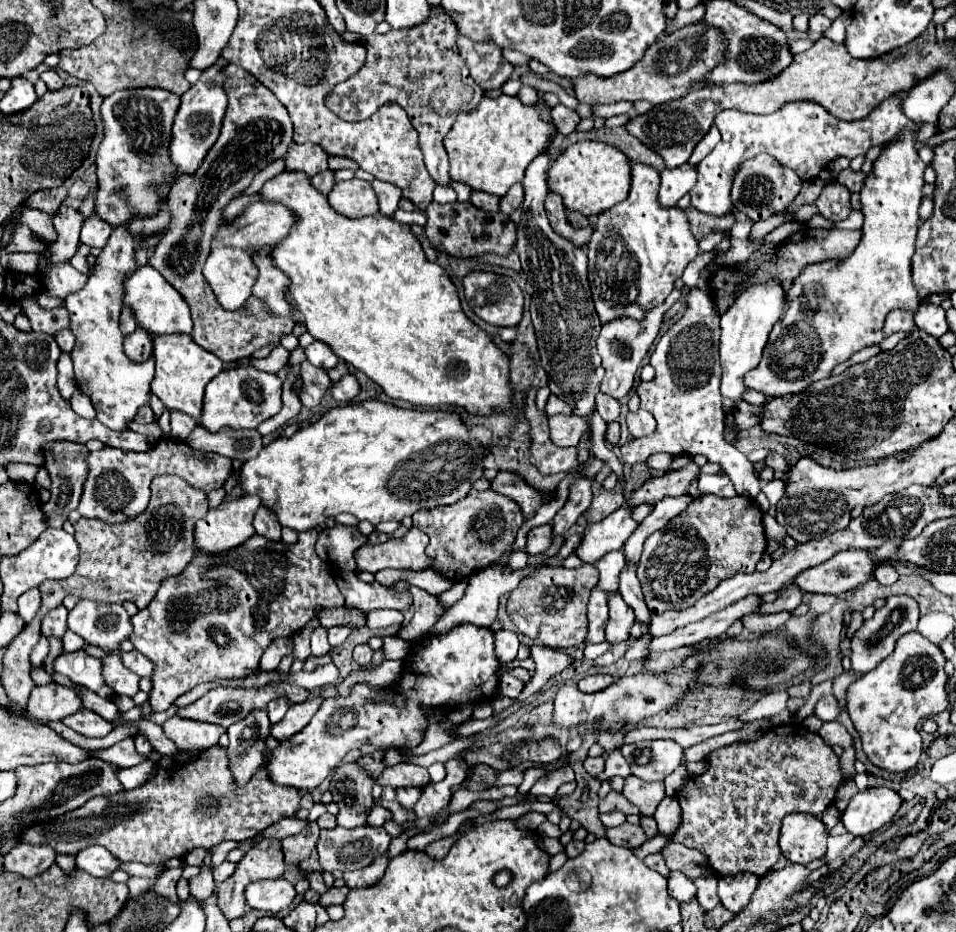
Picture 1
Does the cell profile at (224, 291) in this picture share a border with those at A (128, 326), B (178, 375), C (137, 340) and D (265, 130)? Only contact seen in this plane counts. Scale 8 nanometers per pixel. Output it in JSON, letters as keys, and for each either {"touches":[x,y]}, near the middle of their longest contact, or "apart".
{"A":"apart","B":"apart","C":"apart","D":{"touches":[213,292]}}

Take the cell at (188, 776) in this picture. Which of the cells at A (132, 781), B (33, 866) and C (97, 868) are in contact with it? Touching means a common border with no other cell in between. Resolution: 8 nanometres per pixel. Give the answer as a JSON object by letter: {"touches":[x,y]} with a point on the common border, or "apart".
{"A":{"touches":[142,783]},"B":{"touches":[41,843]},"C":{"touches":[105,847]}}

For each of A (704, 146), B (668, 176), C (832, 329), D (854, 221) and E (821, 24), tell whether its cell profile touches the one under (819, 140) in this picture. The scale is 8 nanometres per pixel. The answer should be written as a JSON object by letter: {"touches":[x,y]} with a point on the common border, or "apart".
{"A":{"touches":[715,144]},"B":{"touches":[695,180]},"C":{"touches":[910,132]},"D":"apart","E":"apart"}

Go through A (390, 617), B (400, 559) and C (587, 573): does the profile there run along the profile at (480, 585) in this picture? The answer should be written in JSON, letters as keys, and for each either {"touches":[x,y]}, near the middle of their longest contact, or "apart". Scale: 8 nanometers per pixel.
{"A":"apart","B":"apart","C":{"touches":[520,581]}}

